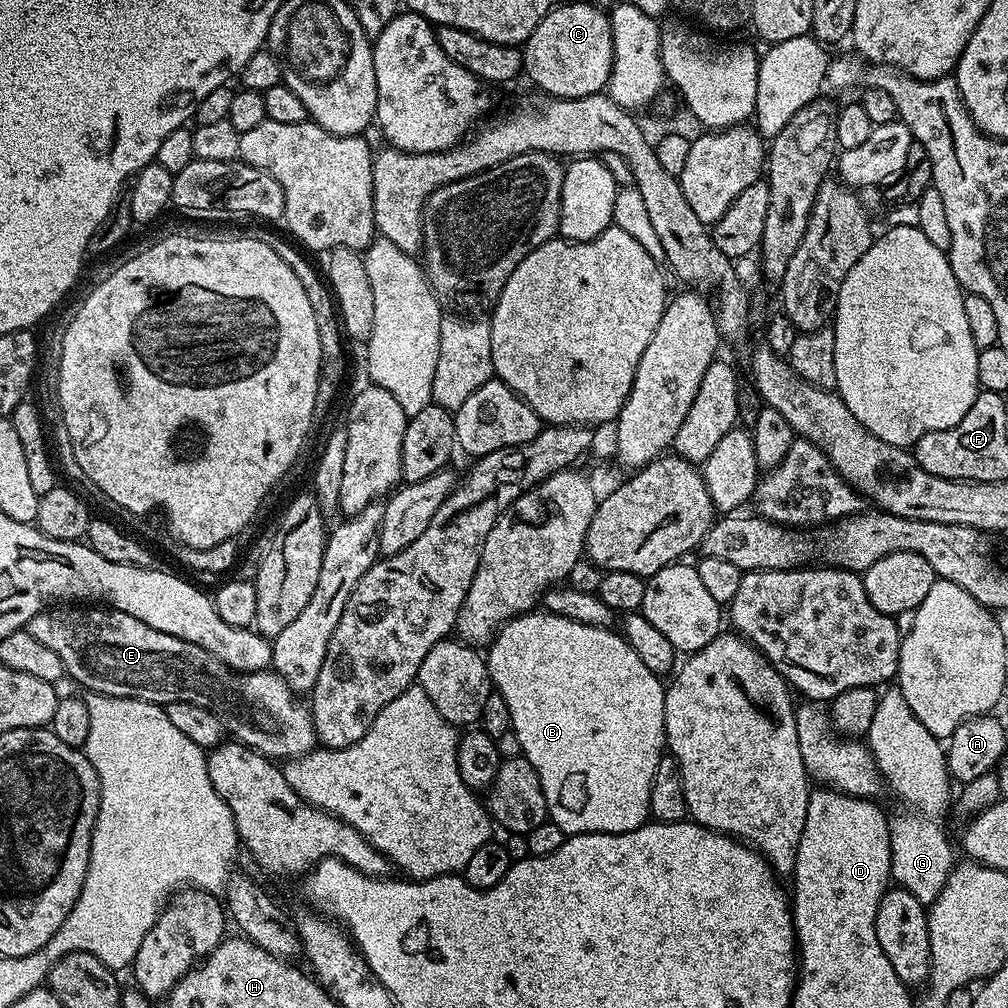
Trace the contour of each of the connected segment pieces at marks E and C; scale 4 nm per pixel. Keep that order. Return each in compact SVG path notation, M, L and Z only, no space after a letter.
M49 606L30 618L26 630L30 638L43 642L48 649L54 650L54 654L58 654L58 658L62 658L65 673L73 676L81 684L81 689L101 692L103 696L145 700L161 706L170 702L194 702L194 706L202 706L215 714L225 729L236 735L233 737L239 743L276 762L304 756L317 747L316 727L309 705L300 701L303 699L286 686L277 672L235 672L214 658L214 654L202 650L202 646L174 638L174 634L162 634L162 630L154 630L154 626L146 626L146 622L138 622L138 618L111 606Z
M561 2L557 8L548 11L542 22L538 22L530 38L524 41L522 51L524 72L540 87L541 93L569 100L604 92L614 62L614 38L609 13L592 2Z

